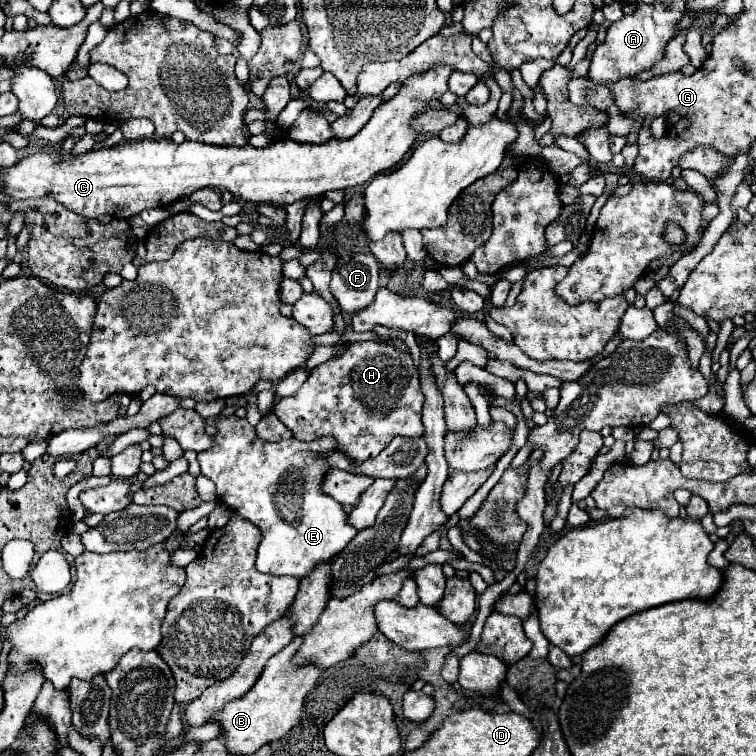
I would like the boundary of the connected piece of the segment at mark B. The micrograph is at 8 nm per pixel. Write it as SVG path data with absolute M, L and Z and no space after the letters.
M296 637L288 647L268 659L260 679L256 685L240 699L226 703L226 707L214 713L212 721L220 725L220 733L226 739L226 751L236 755L250 755L256 753L262 745L282 739L294 725L298 725L302 717L302 707L306 695L314 689L318 677L322 675L320 669L314 665L292 665L292 657L298 651L302 637Z

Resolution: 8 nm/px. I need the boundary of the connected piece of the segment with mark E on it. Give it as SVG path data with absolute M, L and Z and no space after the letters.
M220 415L216 419L214 445L208 451L198 453L198 463L202 475L214 481L218 499L222 499L232 511L252 521L262 531L262 543L258 547L258 559L256 559L256 569L260 573L294 575L302 579L318 563L336 557L358 533L358 529L348 523L348 515L342 509L342 505L320 491L322 481L330 469L326 455L336 451L334 445L336 445L334 437L322 437L314 441L298 441L292 437L288 441L268 443L258 439L256 429L246 419L240 419L236 415Z

